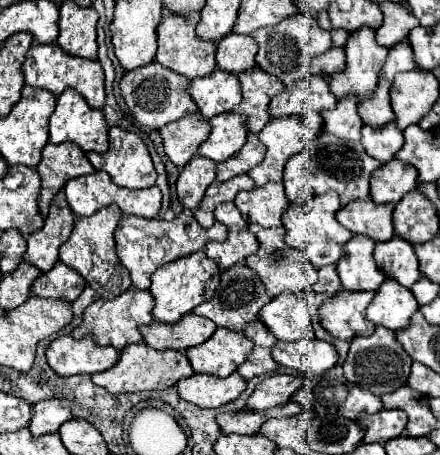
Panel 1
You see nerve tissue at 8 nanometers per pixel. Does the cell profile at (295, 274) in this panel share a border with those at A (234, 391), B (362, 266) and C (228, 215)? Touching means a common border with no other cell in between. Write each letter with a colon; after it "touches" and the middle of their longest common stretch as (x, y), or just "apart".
A: apart
B: apart
C: touches (257, 242)

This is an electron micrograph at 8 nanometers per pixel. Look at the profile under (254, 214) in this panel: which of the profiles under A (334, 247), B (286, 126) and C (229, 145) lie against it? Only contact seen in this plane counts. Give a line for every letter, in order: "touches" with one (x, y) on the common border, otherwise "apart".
A: touches (282, 214)
B: touches (269, 181)
C: apart

